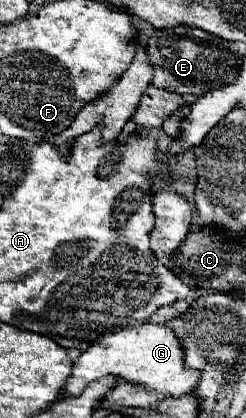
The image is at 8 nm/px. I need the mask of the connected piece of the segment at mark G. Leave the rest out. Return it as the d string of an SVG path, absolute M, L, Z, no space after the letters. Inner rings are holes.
M140 322L136 326L126 326L122 330L106 334L100 342L92 344L74 364L72 376L68 378L62 394L64 396L82 394L82 390L88 382L98 380L108 374L116 374L128 382L142 384L142 386L162 392L166 396L190 394L190 392L194 392L194 386L198 386L198 382L202 378L202 372L186 366L184 348L182 348L178 334L168 326L148 324L148 322Z

